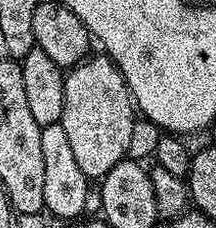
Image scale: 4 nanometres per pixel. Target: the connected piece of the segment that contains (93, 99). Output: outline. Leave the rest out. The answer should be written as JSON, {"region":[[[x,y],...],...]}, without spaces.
{"region":[[[87,56],[81,65],[75,65],[66,73],[64,111],[60,122],[68,134],[68,144],[72,146],[76,164],[87,179],[104,178],[116,163],[127,160],[129,153],[126,152],[134,141],[136,118],[136,106],[122,72],[109,57],[94,56]]]}

